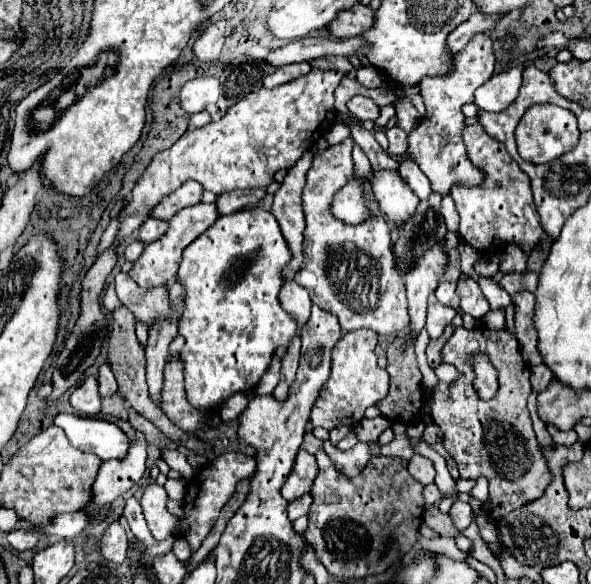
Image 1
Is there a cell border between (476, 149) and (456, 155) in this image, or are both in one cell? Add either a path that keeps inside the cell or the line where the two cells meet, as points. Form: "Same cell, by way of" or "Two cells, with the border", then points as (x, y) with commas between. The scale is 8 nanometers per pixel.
Two cells, with the border (484, 176), (483, 172), (480, 169), (477, 169), (469, 161), (469, 158), (467, 157), (467, 150), (462, 138), (462, 132), (465, 130), (466, 126)

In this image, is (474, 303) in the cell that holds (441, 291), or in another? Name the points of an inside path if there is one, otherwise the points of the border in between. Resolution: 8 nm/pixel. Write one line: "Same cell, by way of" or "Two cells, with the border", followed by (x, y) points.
Two cells, with the border (456, 282), (456, 292), (460, 299), (459, 311)

